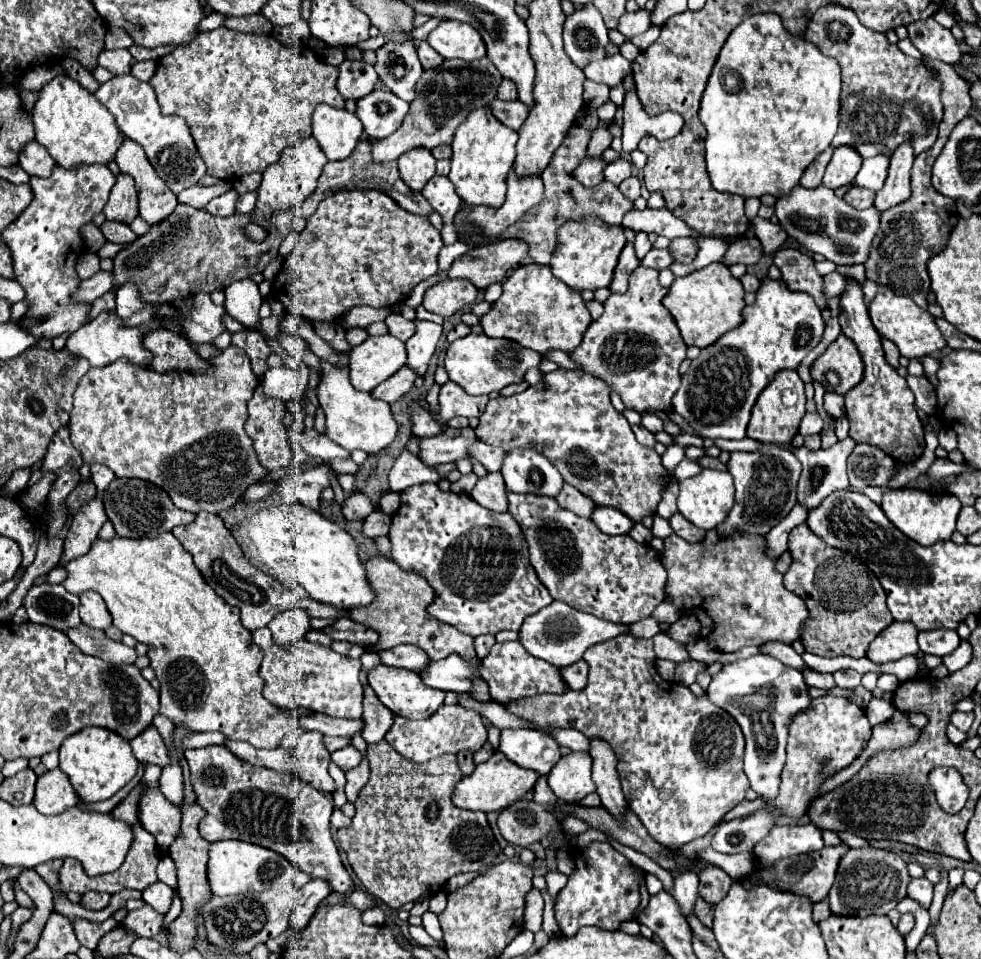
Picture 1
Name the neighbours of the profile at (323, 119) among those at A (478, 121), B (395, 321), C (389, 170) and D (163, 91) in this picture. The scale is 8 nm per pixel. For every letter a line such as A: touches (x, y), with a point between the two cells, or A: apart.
A: apart
B: apart
C: touches (350, 154)
D: touches (315, 109)

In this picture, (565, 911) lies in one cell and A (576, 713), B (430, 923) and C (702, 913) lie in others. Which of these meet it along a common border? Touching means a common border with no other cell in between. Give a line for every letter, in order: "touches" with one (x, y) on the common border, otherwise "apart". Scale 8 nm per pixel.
A: apart
B: apart
C: apart

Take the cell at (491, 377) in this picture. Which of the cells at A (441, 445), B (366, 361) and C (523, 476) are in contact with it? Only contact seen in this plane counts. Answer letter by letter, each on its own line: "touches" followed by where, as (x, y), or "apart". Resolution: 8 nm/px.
A: apart
B: apart
C: apart

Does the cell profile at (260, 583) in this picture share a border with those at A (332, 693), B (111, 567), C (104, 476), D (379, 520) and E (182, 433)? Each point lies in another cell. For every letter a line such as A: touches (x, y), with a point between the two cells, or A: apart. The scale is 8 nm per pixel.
A: touches (259, 627)
B: touches (209, 584)
C: apart
D: apart
E: touches (207, 511)

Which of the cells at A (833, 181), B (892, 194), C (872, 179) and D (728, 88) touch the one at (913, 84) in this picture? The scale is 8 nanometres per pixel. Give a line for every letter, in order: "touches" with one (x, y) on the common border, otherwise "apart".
A: touches (851, 146)
B: touches (902, 142)
C: touches (877, 154)
D: touches (841, 80)

